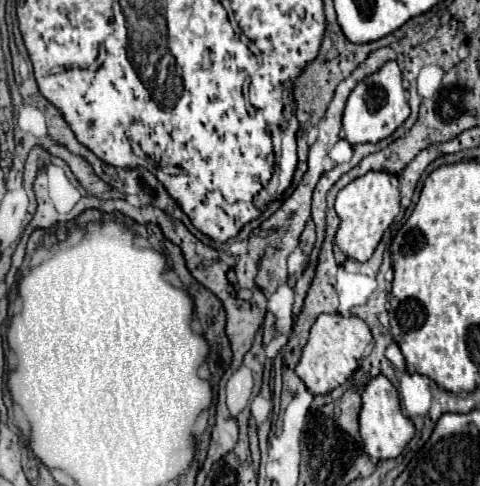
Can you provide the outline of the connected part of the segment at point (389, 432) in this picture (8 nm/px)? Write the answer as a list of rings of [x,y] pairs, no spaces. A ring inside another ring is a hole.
[[[382,374],[372,378],[362,392],[362,408],[360,408],[360,416],[358,416],[358,428],[360,428],[360,436],[364,440],[364,452],[368,452],[368,456],[372,456],[372,460],[376,460],[376,462],[400,456],[416,432],[414,424],[400,410],[400,400],[398,400],[396,388]]]

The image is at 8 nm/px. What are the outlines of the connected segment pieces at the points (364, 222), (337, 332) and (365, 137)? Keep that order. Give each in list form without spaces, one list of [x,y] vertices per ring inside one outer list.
[[[368,172],[356,178],[346,188],[342,188],[336,198],[336,214],[340,218],[340,226],[334,236],[336,248],[346,258],[366,262],[374,254],[378,242],[382,240],[382,234],[394,222],[398,210],[400,210],[400,188],[398,178],[394,174]]]
[[[320,314],[310,328],[308,342],[304,344],[302,356],[296,364],[296,374],[312,394],[330,394],[334,388],[344,384],[358,368],[362,352],[370,340],[370,328],[358,316]]]
[[[394,60],[386,62],[378,72],[368,74],[364,80],[356,84],[350,92],[348,102],[344,106],[342,128],[346,140],[356,146],[364,142],[378,142],[390,136],[406,118],[410,116],[410,106],[406,102],[406,90],[402,86],[402,72]]]

